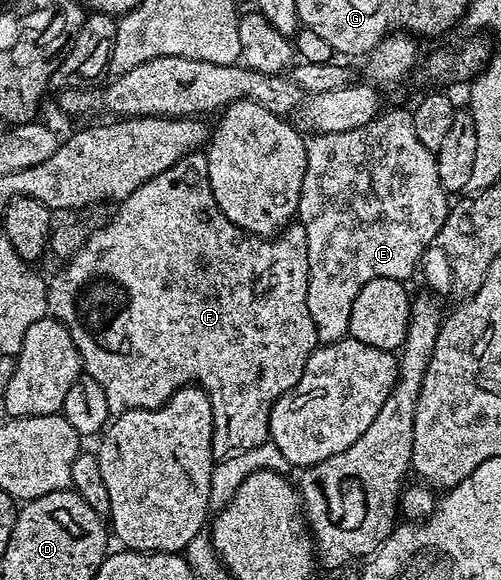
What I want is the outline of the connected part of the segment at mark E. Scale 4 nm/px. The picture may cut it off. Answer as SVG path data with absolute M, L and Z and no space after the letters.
M402 108L384 110L372 122L364 126L356 126L356 130L344 130L336 134L314 134L309 137L306 145L306 169L304 170L304 186L300 190L298 203L297 223L304 226L304 234L308 238L308 314L312 314L312 326L316 326L316 338L319 345L340 342L350 336L350 315L352 302L356 302L356 294L372 282L372 278L392 278L403 282L409 281L409 276L415 275L419 267L422 253L434 240L436 233L444 226L446 216L450 213L451 201L448 193L442 188L440 177L437 174L435 153L429 152L416 138L416 126L413 115Z

